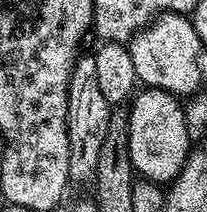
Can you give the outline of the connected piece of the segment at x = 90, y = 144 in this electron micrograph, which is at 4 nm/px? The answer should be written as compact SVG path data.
M80 55L73 64L71 80L68 81L68 176L72 185L92 185L98 172L99 155L109 131L112 111L99 89L93 55Z

